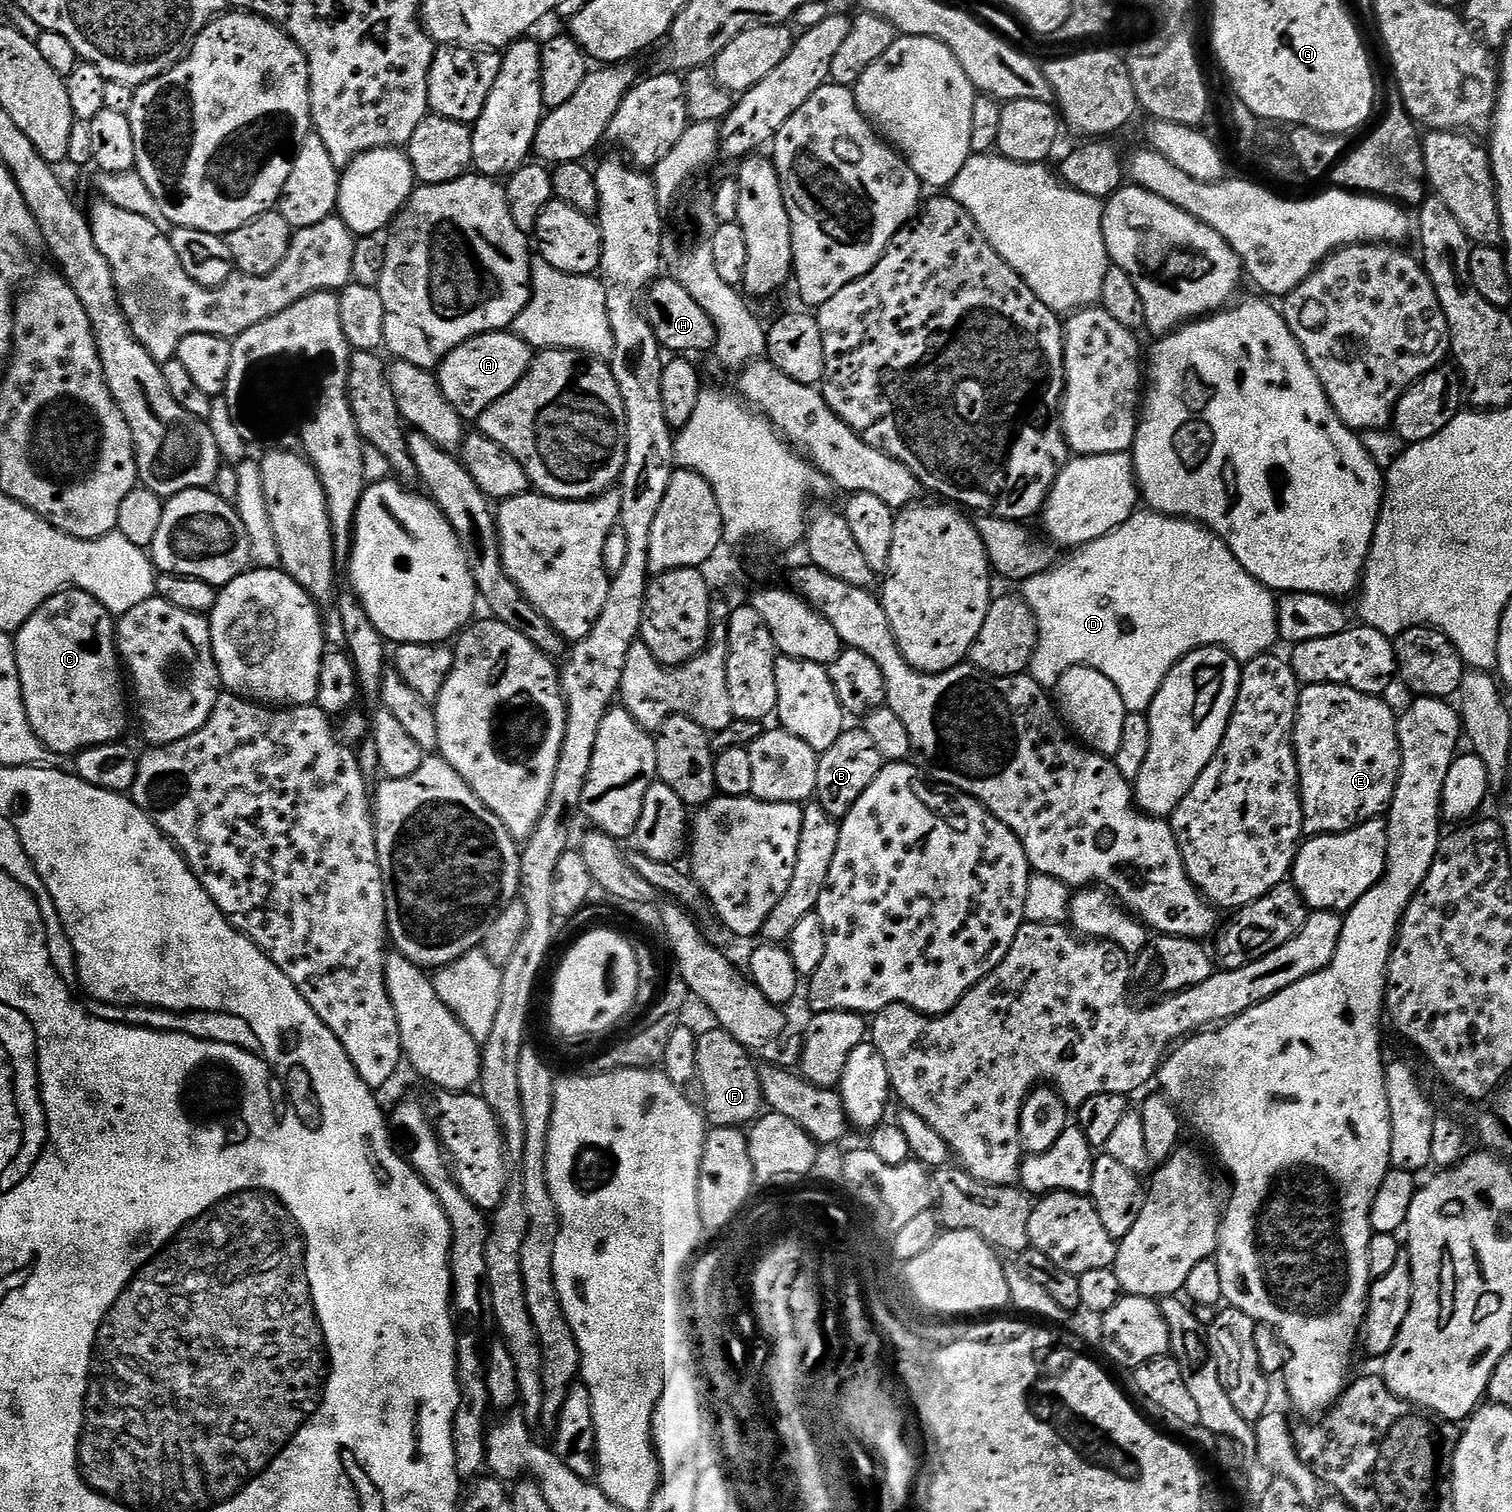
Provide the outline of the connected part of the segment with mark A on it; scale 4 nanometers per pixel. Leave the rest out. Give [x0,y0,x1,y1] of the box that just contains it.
[438,330,533,421]

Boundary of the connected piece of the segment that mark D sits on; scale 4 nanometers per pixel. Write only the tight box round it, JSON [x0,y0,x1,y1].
[1026,510,1280,713]

